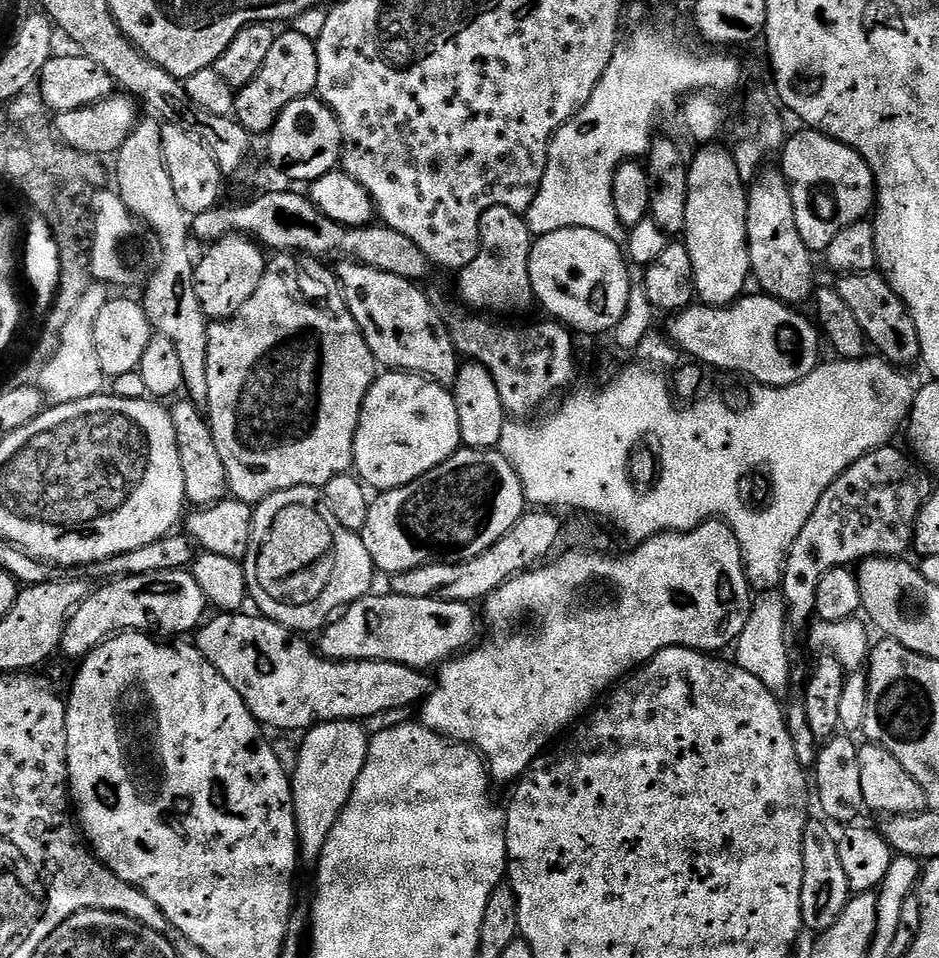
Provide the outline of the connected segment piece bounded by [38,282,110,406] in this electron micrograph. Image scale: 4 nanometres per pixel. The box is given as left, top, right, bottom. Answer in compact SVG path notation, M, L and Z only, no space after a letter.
M94 282L86 290L82 302L75 307L74 314L67 319L66 328L61 332L57 353L42 370L38 381L38 387L49 405L78 402L82 398L98 396L105 391L106 377L95 350L94 324L109 299L109 289L99 282Z

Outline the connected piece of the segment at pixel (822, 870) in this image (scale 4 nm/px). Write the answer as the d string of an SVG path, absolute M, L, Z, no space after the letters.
M809 819L802 838L802 902L800 903L800 923L812 934L830 930L842 914L850 899L850 889L846 873L842 871L842 861L838 858L838 846L833 829L823 819Z

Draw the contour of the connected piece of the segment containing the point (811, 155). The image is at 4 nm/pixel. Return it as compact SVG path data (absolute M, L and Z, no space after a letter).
M800 130L797 136L789 135L784 141L782 155L784 165L782 171L788 179L788 188L792 192L794 202L794 218L798 222L798 234L802 234L802 242L813 253L823 253L854 222L865 219L873 211L876 202L876 178L868 161L863 160L850 146L825 136L815 130Z

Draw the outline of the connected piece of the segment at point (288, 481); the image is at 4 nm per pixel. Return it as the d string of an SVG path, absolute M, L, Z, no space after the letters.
M276 254L267 261L262 282L258 282L258 290L228 320L217 320L208 326L208 353L206 354L206 390L208 402L206 419L212 428L214 446L218 446L218 455L222 457L222 466L226 466L228 491L235 499L253 506L268 496L278 494L291 488L323 489L330 478L345 475L353 467L354 438L360 425L360 411L364 405L366 394L378 375L378 365L366 338L354 322L350 310L344 301L344 294L338 287L333 269L323 268L321 261L315 256L303 254Z

